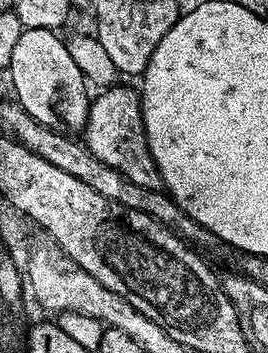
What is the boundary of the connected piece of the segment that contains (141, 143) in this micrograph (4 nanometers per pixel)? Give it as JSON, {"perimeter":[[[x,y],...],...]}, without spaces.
{"perimeter":[[[118,83],[92,98],[89,102],[88,124],[83,129],[83,144],[99,159],[99,163],[107,163],[107,167],[115,167],[122,176],[129,180],[130,186],[157,191],[162,188],[161,172],[151,155],[151,147],[147,143],[141,95],[136,88],[124,89]]]}

